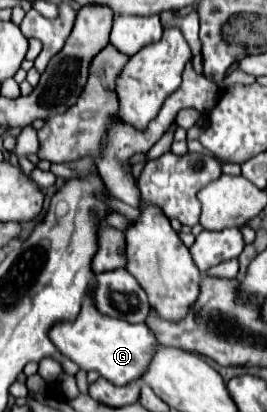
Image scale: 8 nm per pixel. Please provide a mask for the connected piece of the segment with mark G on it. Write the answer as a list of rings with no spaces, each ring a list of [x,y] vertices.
[[[93,288],[85,294],[85,304],[81,306],[81,312],[77,320],[69,324],[53,324],[53,330],[49,330],[49,338],[53,340],[55,348],[73,360],[83,370],[95,370],[109,382],[123,386],[131,380],[139,380],[141,374],[147,370],[147,364],[153,354],[153,346],[157,344],[153,332],[145,324],[129,324],[125,320],[109,318],[97,310],[93,302]]]

